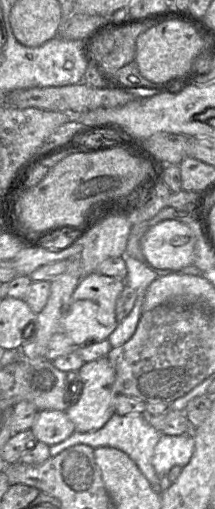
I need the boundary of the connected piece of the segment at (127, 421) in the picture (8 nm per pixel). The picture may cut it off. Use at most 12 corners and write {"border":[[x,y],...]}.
{"border":[[114,413],[99,430],[75,431],[50,446],[50,457],[77,444],[128,454],[152,488],[152,464],[162,433],[141,414]]}

